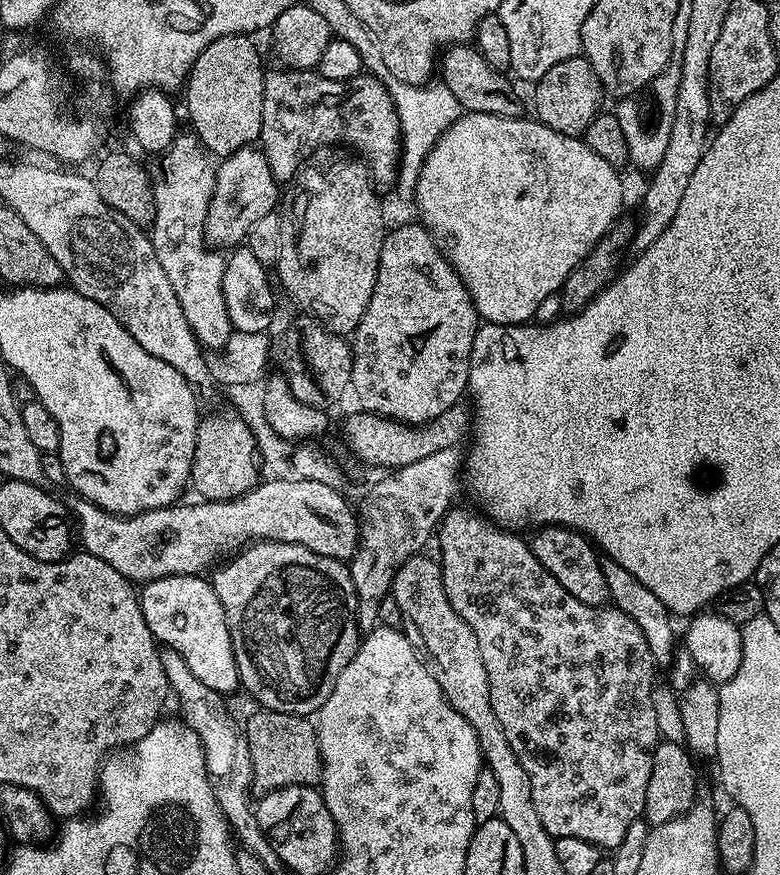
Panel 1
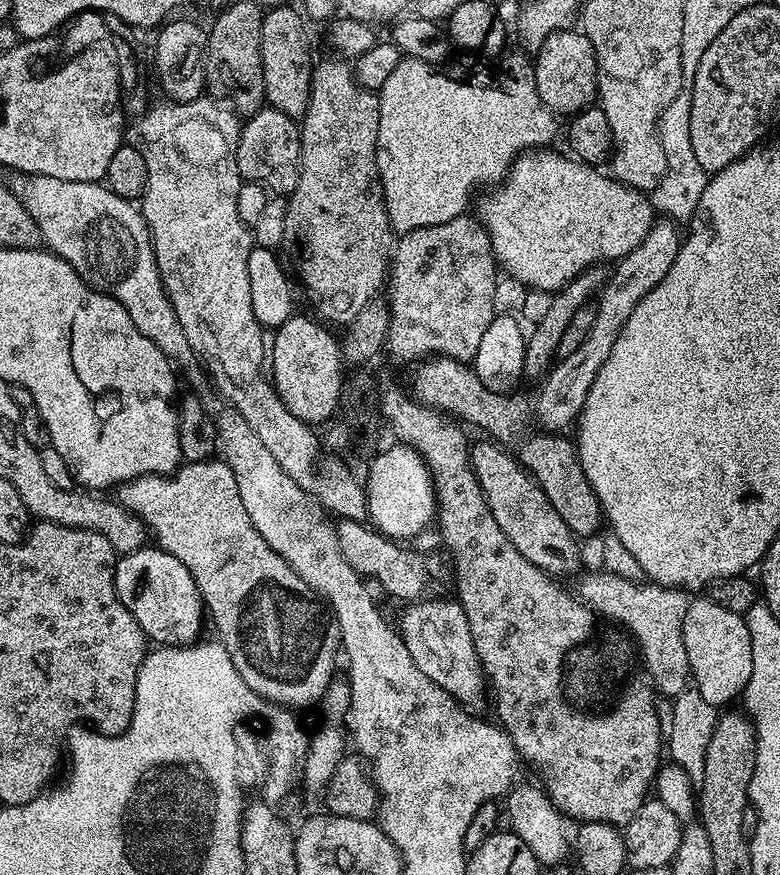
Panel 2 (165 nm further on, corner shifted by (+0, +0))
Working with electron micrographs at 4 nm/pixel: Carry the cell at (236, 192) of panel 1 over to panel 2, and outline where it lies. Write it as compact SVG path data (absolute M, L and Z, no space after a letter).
M265 106L260 111L253 112L243 121L236 157L238 170L245 181L261 180L272 191L269 193L291 194L296 189L296 183L300 177L300 129L297 121L271 106Z

